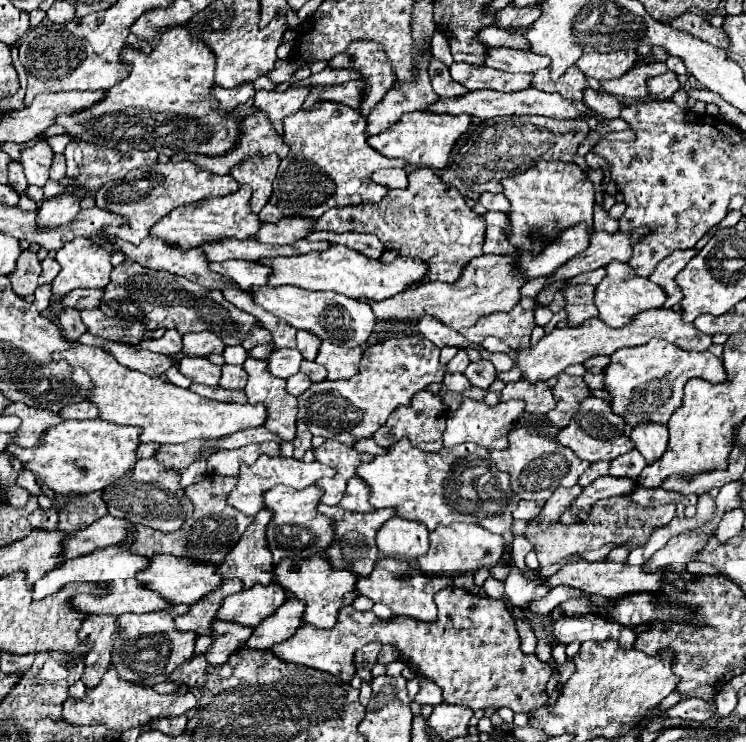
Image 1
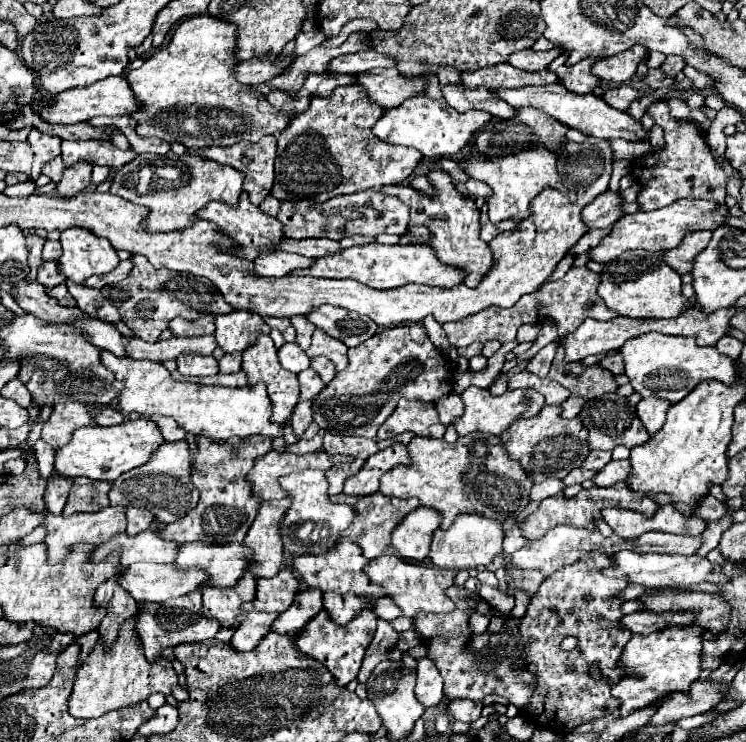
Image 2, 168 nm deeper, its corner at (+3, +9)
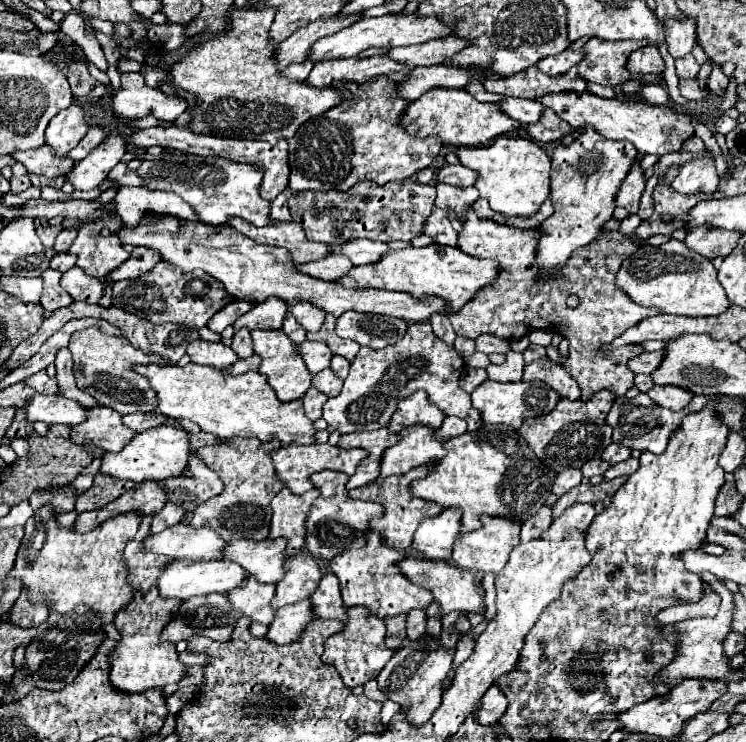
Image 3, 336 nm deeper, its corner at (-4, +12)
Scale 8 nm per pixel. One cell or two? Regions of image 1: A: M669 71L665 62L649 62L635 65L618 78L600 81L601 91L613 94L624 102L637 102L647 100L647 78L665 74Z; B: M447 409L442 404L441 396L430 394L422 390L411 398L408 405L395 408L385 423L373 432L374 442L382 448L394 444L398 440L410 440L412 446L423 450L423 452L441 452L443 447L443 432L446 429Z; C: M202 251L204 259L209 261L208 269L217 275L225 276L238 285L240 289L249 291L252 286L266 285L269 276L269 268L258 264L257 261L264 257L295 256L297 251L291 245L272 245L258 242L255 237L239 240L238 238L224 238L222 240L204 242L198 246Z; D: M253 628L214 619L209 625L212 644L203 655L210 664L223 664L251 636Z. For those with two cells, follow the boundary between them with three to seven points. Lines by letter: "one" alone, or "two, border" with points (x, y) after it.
A: one
B: one
C: two, border (256, 261), (230, 258), (223, 261), (209, 262)
D: one

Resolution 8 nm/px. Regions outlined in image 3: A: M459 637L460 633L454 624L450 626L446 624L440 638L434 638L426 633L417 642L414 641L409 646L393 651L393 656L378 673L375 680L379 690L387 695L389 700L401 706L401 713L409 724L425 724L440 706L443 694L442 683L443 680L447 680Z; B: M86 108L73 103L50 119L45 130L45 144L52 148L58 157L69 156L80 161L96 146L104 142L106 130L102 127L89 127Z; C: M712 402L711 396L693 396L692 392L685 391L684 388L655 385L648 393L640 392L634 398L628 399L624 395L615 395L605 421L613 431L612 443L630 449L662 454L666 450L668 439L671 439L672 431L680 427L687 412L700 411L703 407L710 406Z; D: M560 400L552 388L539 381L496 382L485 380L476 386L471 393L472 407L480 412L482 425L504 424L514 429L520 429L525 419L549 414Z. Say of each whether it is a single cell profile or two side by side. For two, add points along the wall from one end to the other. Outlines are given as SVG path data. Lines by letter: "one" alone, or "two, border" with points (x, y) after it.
A: one
B: two, border (89, 127), (77, 144), (66, 154)
C: two, border (647, 393), (656, 403), (674, 411), (683, 408), (693, 396)
D: one

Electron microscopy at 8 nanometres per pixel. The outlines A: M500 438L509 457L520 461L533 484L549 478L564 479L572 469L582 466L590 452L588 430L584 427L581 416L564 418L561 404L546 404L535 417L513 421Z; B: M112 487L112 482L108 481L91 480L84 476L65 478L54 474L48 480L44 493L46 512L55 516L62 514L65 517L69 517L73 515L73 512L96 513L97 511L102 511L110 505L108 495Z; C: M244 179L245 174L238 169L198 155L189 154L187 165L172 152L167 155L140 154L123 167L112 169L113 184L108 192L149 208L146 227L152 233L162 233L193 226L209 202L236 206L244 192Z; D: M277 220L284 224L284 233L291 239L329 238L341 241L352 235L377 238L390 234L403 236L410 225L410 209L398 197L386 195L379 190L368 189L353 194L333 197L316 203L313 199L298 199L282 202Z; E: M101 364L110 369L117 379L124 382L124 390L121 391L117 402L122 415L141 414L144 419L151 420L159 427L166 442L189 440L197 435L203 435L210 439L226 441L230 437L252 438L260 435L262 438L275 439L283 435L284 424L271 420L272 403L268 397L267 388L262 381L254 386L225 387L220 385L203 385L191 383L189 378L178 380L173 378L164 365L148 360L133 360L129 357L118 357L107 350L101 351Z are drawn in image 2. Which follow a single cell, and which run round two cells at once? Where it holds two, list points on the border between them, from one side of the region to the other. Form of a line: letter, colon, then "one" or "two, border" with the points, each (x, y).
A: one
B: two, border (74, 478), (67, 496), (62, 513)
C: one
D: one
E: two, border (143, 416), (161, 414), (171, 417), (189, 437)

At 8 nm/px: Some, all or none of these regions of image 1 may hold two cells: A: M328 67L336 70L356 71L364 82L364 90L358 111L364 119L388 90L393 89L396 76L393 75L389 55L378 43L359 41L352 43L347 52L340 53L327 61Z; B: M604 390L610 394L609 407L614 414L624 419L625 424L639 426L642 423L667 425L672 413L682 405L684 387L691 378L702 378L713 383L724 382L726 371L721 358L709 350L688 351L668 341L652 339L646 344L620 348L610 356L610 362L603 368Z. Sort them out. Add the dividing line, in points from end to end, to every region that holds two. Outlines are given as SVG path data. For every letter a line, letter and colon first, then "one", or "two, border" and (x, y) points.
A: one
B: one

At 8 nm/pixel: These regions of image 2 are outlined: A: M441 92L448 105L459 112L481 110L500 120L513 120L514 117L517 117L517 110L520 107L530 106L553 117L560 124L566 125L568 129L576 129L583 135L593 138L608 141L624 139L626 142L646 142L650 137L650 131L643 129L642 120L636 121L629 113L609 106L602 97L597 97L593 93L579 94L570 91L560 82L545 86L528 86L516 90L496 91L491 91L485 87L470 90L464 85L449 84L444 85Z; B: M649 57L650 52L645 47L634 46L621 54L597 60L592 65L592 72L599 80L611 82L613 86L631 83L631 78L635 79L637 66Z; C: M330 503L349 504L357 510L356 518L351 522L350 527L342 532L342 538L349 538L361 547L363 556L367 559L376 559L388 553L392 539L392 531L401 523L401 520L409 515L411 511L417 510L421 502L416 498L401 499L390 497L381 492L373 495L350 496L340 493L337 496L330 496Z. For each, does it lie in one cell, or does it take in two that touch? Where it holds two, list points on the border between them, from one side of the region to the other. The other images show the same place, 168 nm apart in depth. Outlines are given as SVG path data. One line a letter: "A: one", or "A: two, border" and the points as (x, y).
A: two, border (493, 93), (496, 93), (518, 109)
B: one
C: one

